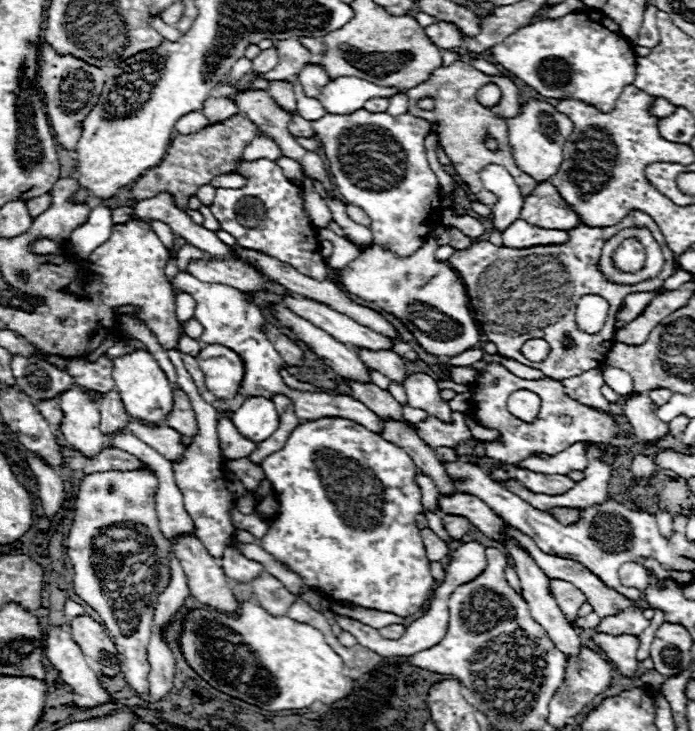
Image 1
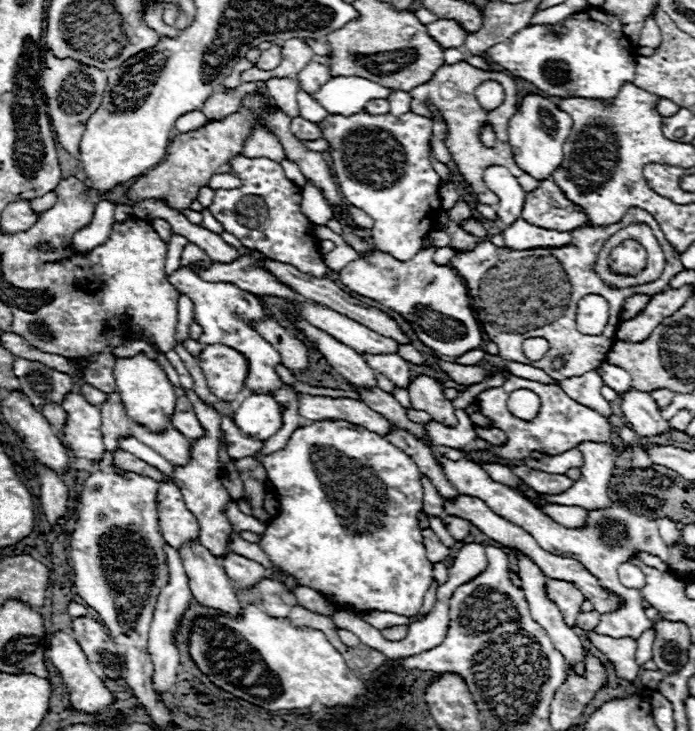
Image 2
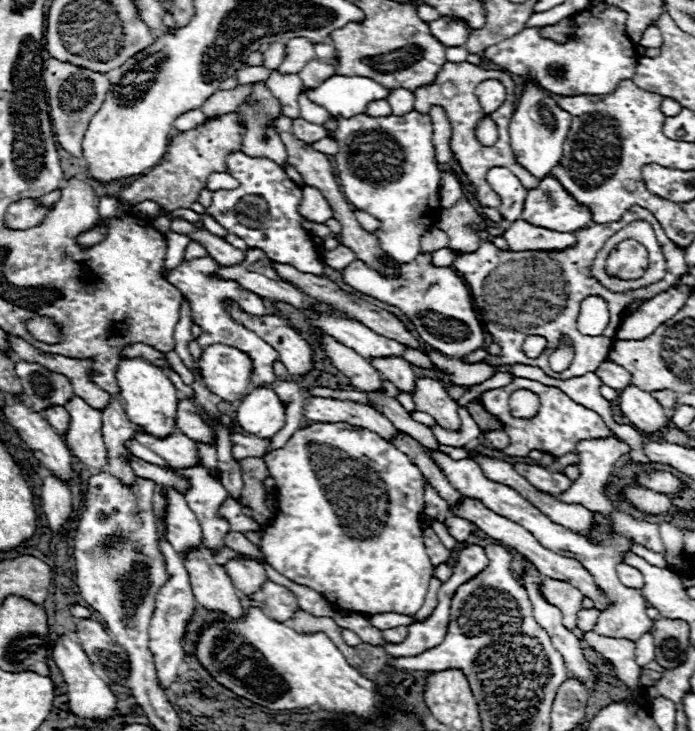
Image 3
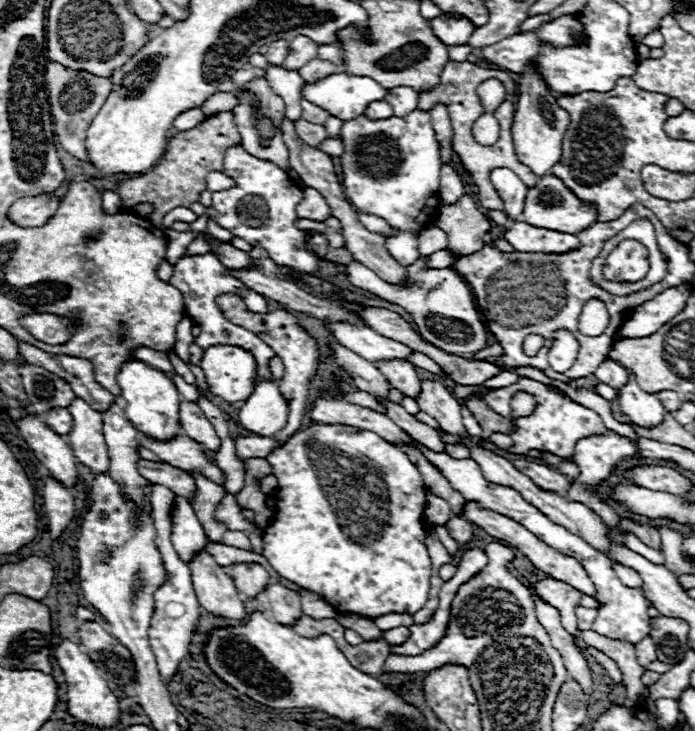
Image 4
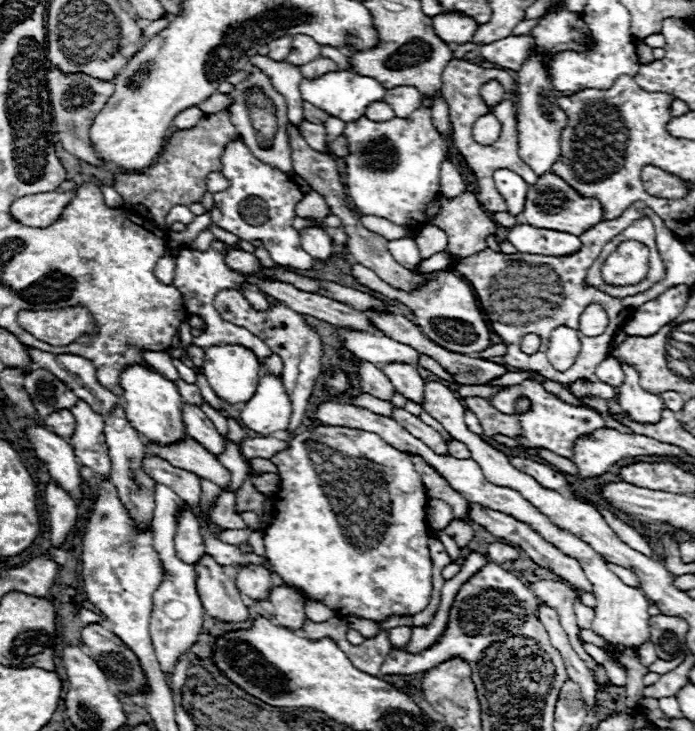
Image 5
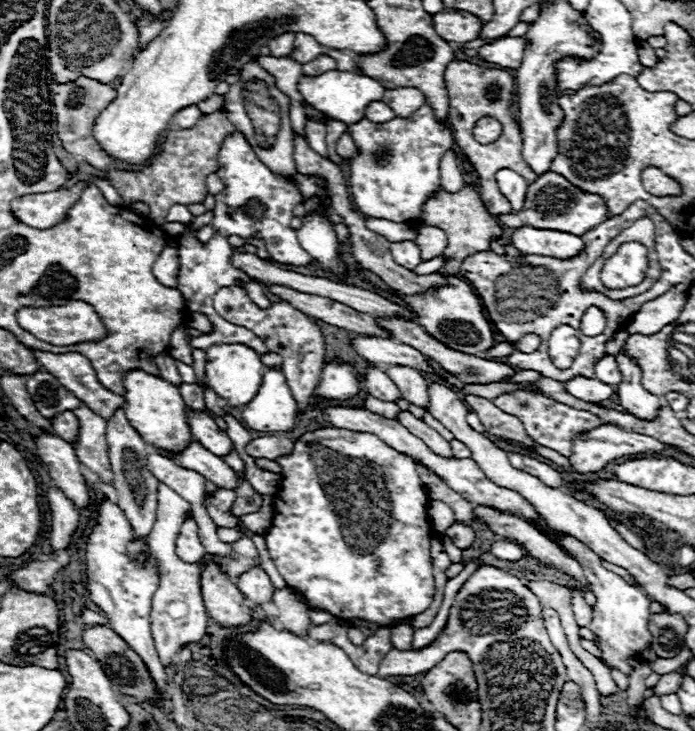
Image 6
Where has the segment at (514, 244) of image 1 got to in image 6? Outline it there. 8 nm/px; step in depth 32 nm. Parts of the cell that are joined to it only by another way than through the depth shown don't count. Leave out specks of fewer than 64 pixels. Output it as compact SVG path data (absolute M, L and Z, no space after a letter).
M522 226L514 230L512 244L522 254L550 256L550 258L560 258L560 260L578 256L584 248L582 236L558 232L558 230L540 230L532 226Z

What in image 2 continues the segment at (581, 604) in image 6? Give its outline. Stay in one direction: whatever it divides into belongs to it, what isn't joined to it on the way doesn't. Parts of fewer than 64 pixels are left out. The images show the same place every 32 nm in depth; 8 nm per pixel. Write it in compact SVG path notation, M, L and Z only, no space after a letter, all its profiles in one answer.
M590 610L590 612L580 612L578 618L576 618L576 626L582 628L582 630L586 630L586 632L590 632L590 630L596 628L598 618L600 618L600 614L594 612L594 610Z

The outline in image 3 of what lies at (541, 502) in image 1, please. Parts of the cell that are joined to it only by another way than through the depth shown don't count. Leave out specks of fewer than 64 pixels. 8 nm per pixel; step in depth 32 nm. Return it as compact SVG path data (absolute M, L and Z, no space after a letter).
M608 436L606 440L582 440L582 442L578 442L576 444L576 452L578 452L578 456L580 456L580 462L578 462L578 466L580 466L580 476L574 480L574 484L562 494L562 496L558 496L560 500L564 500L564 502L568 502L568 504L582 504L582 506L586 506L586 508L590 508L590 510L594 510L594 512L600 512L600 514L604 514L604 516L610 516L610 512L614 510L612 508L612 502L606 498L606 494L604 494L604 486L606 486L606 482L608 482L608 474L612 474L612 468L614 468L614 464L616 464L616 460L622 456L622 454L630 454L632 452L632 448L624 442L624 440L620 440L618 436Z

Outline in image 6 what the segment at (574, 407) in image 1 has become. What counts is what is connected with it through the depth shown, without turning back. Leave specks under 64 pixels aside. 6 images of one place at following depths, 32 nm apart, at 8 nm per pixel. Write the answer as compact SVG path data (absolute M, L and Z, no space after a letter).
M524 390L514 392L514 394L504 394L492 400L500 410L504 410L506 414L514 414L522 420L528 436L532 436L536 442L540 442L542 446L548 446L556 452L560 452L562 456L570 456L570 448L572 448L572 438L578 432L586 432L590 428L596 428L602 424L600 418L596 418L590 412L584 410L576 410L570 406L564 406L560 402L554 402L552 398L544 396L544 394L528 394Z

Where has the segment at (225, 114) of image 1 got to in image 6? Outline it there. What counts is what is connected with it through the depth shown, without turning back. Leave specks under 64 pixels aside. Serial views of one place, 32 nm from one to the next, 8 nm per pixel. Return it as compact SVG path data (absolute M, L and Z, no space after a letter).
M212 96L212 98L204 100L202 104L196 104L196 106L198 106L198 110L202 114L214 114L214 112L218 112L222 108L222 102L224 102L224 96Z

